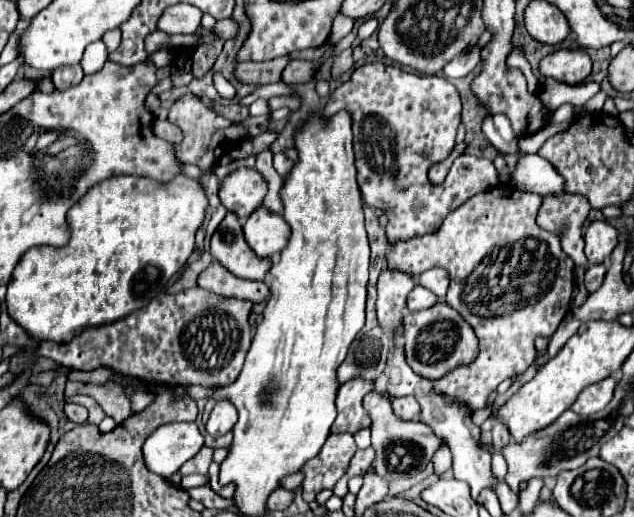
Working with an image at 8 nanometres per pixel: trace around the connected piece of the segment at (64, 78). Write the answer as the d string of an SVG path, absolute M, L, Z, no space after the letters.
M76 64L76 66L62 66L62 68L52 72L52 80L54 80L54 86L58 90L66 90L66 88L78 84L82 78L84 78L84 72L82 72L80 64Z

